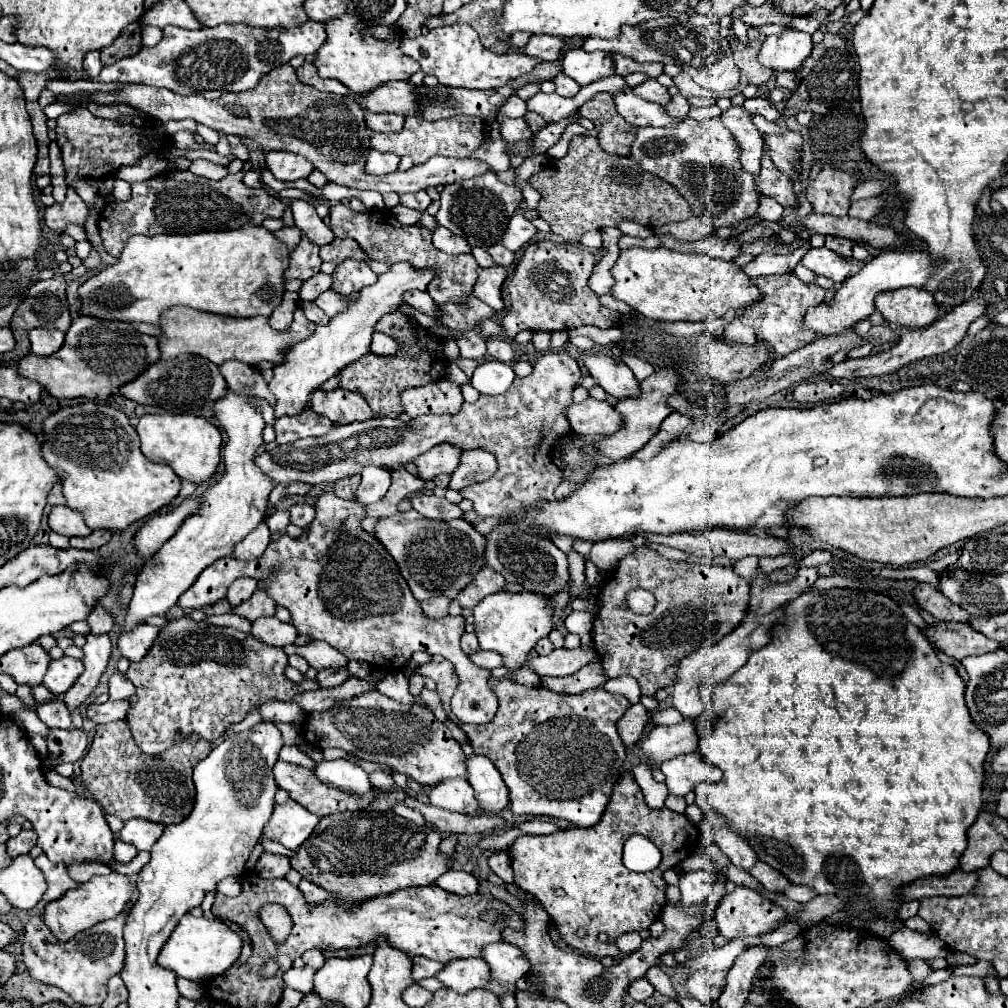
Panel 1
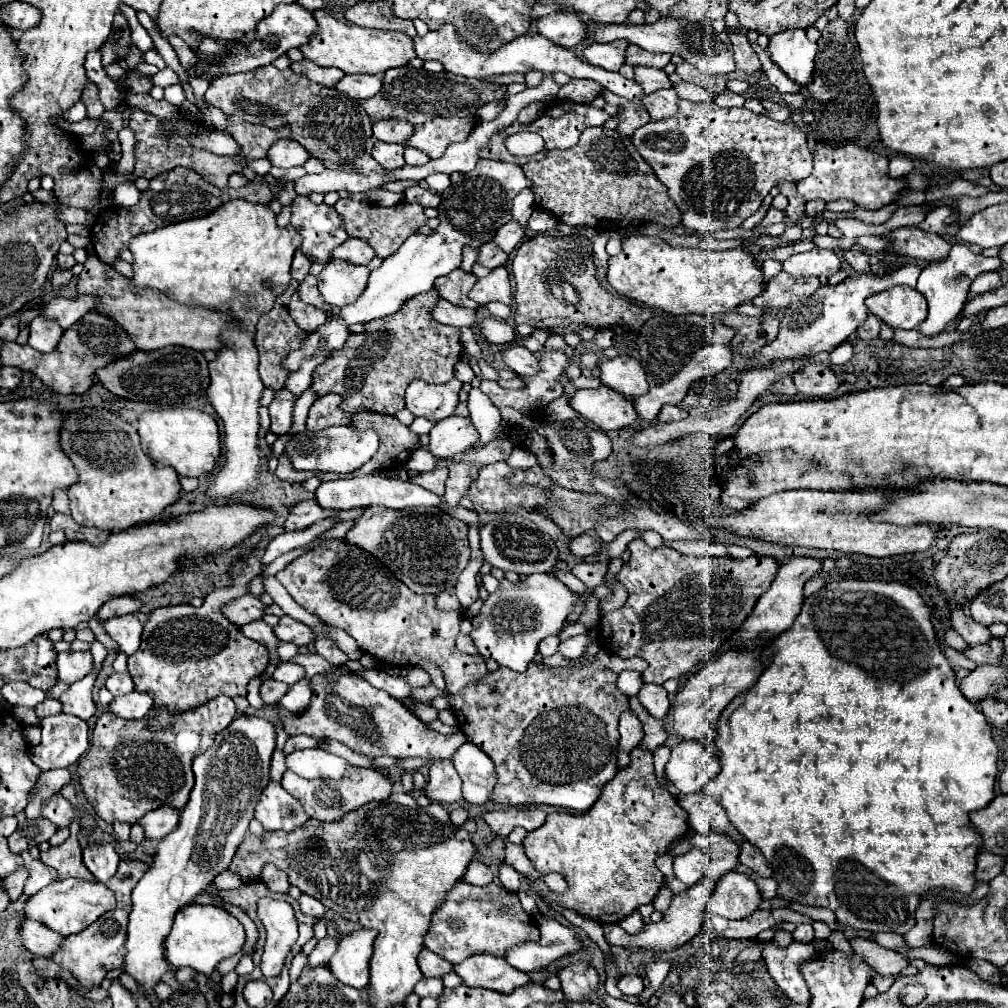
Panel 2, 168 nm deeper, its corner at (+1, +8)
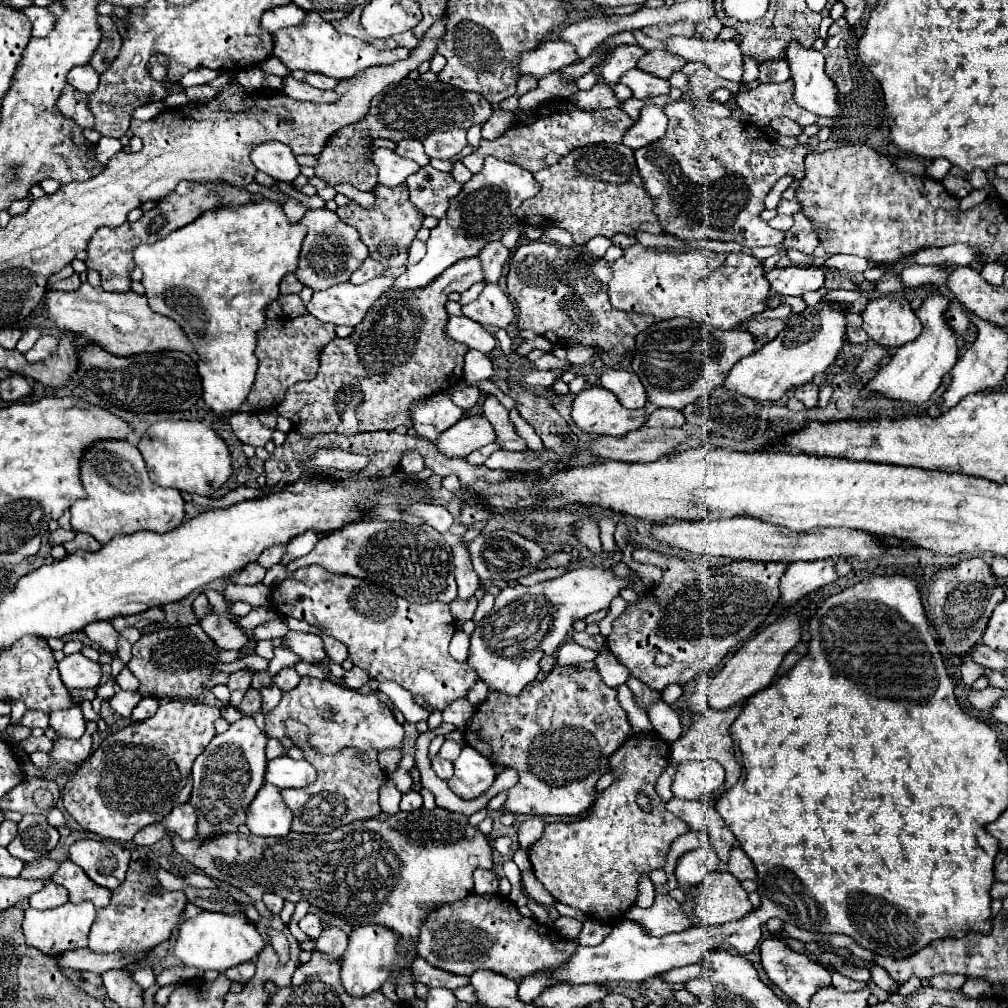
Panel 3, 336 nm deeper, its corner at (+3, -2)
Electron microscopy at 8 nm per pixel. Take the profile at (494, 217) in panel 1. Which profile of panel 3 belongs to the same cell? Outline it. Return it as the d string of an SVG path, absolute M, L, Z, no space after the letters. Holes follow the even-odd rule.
M493 156L485 158L483 170L473 174L473 178L463 184L463 190L451 200L447 216L439 220L439 226L435 230L431 230L425 258L415 266L407 266L407 272L395 280L393 288L409 290L409 288L427 286L431 280L435 280L443 270L447 270L455 262L477 256L487 242L499 240L503 232L517 222L515 210L523 200L533 198L537 192L539 192L539 184L535 182L529 170L511 162L497 160Z

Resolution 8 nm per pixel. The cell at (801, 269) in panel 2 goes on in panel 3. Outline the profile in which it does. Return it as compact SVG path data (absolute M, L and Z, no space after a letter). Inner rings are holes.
M775 268L765 276L771 290L781 296L803 296L809 290L819 290L825 282L821 268Z

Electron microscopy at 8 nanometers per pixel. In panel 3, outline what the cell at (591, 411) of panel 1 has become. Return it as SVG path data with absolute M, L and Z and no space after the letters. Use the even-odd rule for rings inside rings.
M603 386L581 390L571 408L573 422L587 434L625 436L645 424L645 410L627 410Z

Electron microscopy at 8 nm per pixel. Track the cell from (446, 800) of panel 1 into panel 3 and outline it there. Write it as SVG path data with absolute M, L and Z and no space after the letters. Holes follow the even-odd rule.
M435 756L435 758L431 760L431 766L433 766L435 774L437 774L439 778L443 778L443 780L449 780L451 774L453 774L453 762L451 762L451 760L443 760L443 758Z

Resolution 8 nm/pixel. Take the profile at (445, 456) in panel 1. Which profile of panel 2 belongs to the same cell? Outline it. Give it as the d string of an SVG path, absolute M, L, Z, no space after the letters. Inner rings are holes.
M449 416L433 426L429 432L427 450L439 460L451 460L455 454L465 452L479 442L479 434L471 422L471 418Z

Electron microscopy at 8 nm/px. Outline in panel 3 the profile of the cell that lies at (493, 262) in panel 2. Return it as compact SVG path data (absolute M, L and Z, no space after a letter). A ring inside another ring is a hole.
M477 256L455 262L455 266L439 274L439 278L435 278L435 282L429 282L429 286L415 290L387 290L381 298L375 300L367 316L353 328L351 336L335 338L325 346L325 352L321 352L321 366L317 376L309 382L297 382L295 386L291 386L283 402L277 406L277 414L289 418L293 422L293 428L303 438L313 438L319 432L337 432L351 436L357 432L395 430L401 424L411 428L409 404L413 400L421 396L433 396L463 380L463 358L469 348L445 334L445 324L449 320L445 304L451 292L461 294L475 282L483 282L483 272L479 270Z

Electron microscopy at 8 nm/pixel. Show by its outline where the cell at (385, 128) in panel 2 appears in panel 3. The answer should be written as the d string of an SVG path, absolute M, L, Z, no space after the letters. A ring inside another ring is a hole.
M403 140L403 142L399 142L399 146L397 146L395 152L399 156L403 156L403 158L415 160L419 166L427 166L429 164L429 158L423 152L423 144L419 140Z

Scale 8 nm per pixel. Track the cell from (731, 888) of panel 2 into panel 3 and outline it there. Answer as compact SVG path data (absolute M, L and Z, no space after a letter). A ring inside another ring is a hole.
M711 872L695 890L693 910L709 926L739 920L753 910L747 892L731 872Z

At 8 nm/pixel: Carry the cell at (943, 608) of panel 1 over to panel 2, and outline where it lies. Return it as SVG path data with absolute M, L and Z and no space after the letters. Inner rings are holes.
M951 608L949 610L949 624L951 624L953 630L957 630L963 636L963 640L967 644L983 644L991 638L991 632L983 624L977 624L961 608Z

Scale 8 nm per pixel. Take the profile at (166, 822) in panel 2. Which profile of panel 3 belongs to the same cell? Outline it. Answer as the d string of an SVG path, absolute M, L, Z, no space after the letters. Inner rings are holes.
M185 802L181 806L175 806L167 818L161 822L169 832L177 832L183 840L191 840L197 836L197 812L195 808Z

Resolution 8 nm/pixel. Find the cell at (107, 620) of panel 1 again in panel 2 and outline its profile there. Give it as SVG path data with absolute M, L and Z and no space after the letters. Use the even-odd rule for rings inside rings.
M119 596L119 598L113 598L109 600L105 606L99 608L97 612L97 618L101 622L109 620L109 618L115 618L115 616L125 616L125 614L135 614L139 610L141 602L131 598L131 596Z

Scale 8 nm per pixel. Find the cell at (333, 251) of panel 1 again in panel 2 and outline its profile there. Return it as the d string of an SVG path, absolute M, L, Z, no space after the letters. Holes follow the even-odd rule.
M347 238L343 244L339 244L333 250L333 258L351 260L353 264L365 264L365 266L373 260L373 256L375 256L375 252L361 238Z

